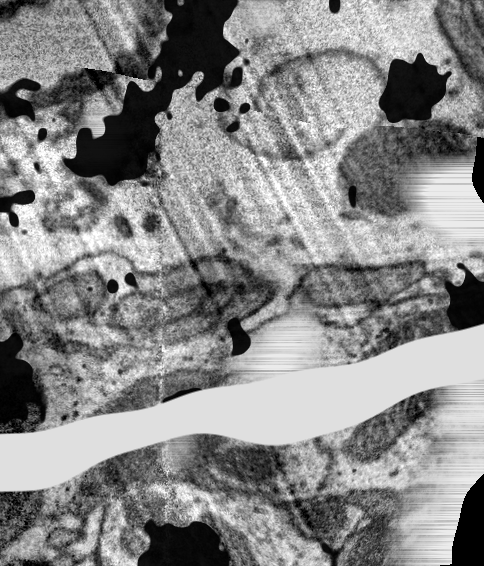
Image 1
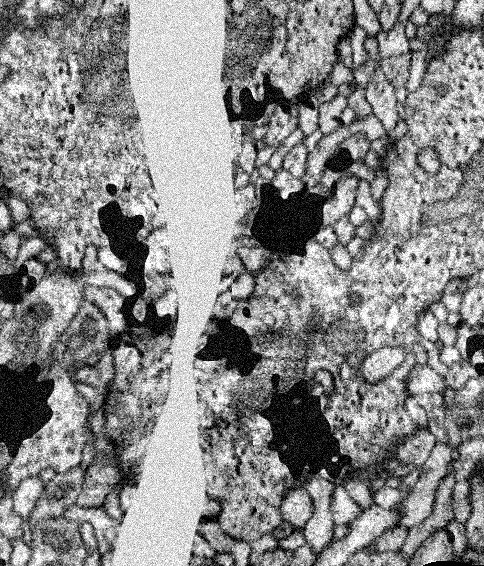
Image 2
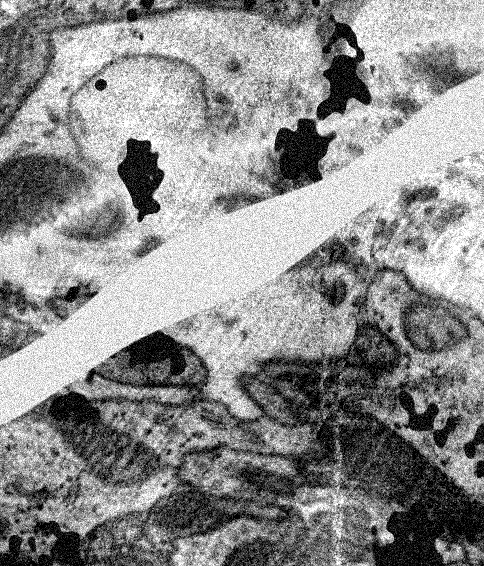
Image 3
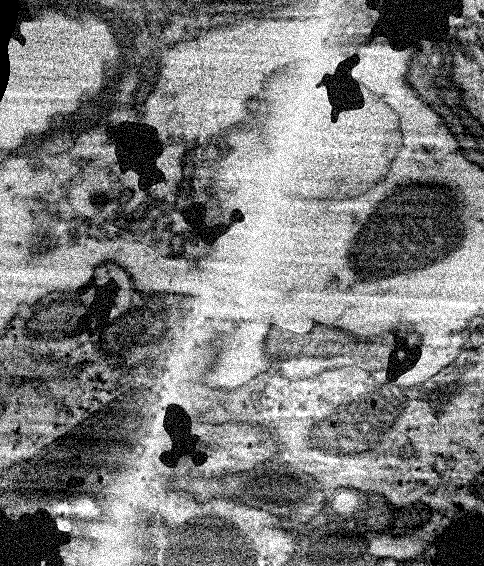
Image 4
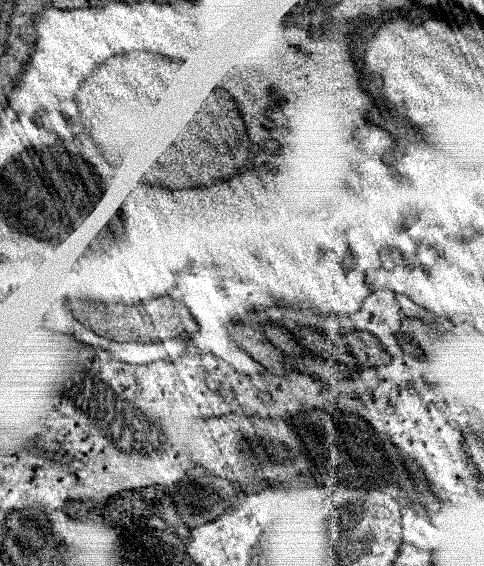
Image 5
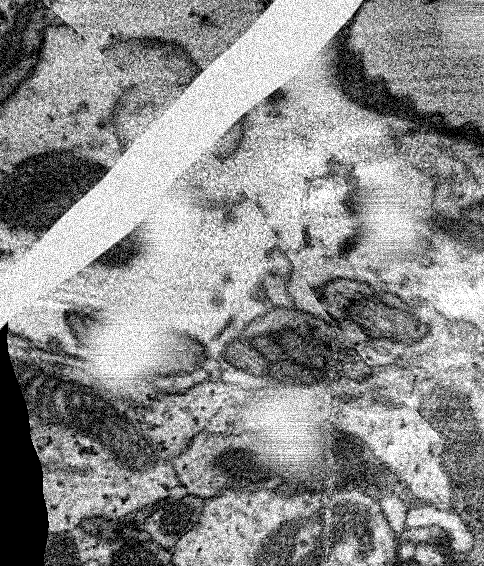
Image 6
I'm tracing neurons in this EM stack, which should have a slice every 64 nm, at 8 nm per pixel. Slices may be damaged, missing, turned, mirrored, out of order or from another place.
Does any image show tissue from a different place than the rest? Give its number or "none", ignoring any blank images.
2

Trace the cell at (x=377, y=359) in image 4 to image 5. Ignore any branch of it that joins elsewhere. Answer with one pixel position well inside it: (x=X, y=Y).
(x=164, y=319)

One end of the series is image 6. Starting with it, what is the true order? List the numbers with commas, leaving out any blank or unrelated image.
6, 1, 5, 3, 4

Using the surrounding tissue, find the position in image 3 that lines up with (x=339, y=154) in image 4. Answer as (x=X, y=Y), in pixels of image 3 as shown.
(x=122, y=130)

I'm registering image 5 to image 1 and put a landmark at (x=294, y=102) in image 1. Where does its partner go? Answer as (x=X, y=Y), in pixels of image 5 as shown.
(x=204, y=126)

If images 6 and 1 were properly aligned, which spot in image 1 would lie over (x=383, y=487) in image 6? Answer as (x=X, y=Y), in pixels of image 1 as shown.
(x=112, y=480)

